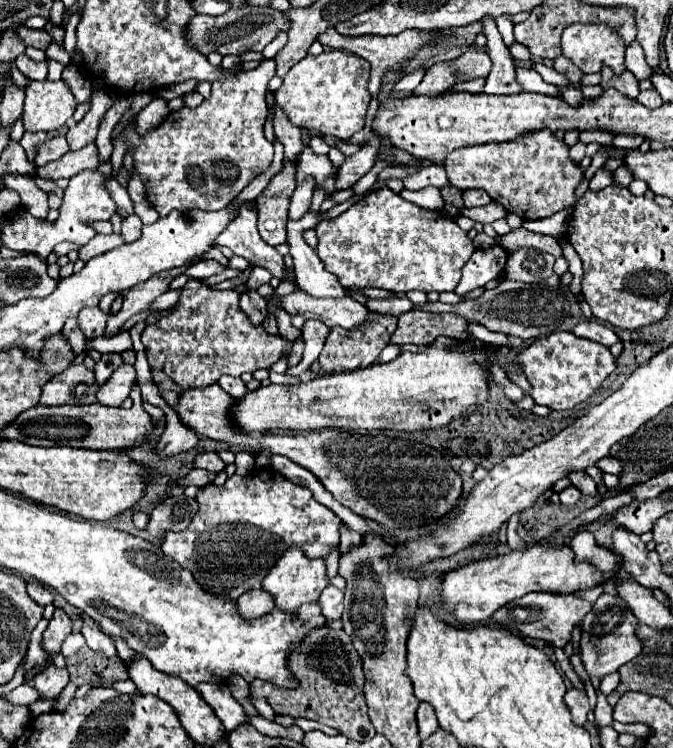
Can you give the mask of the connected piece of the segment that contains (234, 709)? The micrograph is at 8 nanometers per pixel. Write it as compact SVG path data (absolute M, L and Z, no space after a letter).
M197 684L195 690L213 708L213 712L219 716L219 720L223 722L227 732L231 732L239 724L247 722L247 716L243 712L241 704L231 696L231 692L225 684Z

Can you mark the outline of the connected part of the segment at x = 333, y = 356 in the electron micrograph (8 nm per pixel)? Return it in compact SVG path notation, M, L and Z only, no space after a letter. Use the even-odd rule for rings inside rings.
M371 312L369 322L365 322L359 330L345 330L345 328L331 328L327 342L319 354L319 364L325 374L339 374L345 370L357 370L357 368L367 368L373 364L381 350L389 344L393 332L397 327L397 317Z

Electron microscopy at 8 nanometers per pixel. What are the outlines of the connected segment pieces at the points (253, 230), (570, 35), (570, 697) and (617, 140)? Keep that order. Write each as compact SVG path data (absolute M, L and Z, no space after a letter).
M241 208L239 216L217 236L215 244L227 246L233 250L233 254L243 256L253 266L267 268L275 278L285 280L289 278L289 270L285 268L283 256L269 244L263 242L263 238L257 232L257 216L253 208Z
M571 24L561 38L563 56L567 56L585 74L611 66L615 74L625 70L625 44L607 24Z
M571 688L565 696L565 704L573 716L573 722L577 726L583 726L587 722L587 712L589 712L589 704L587 704L587 694L581 690Z
M615 136L613 138L615 148L639 148L641 142L643 142L643 138L639 138L639 136Z

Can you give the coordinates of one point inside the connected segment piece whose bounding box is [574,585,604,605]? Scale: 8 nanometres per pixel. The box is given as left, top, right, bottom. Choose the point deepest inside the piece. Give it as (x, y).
(591, 595)

